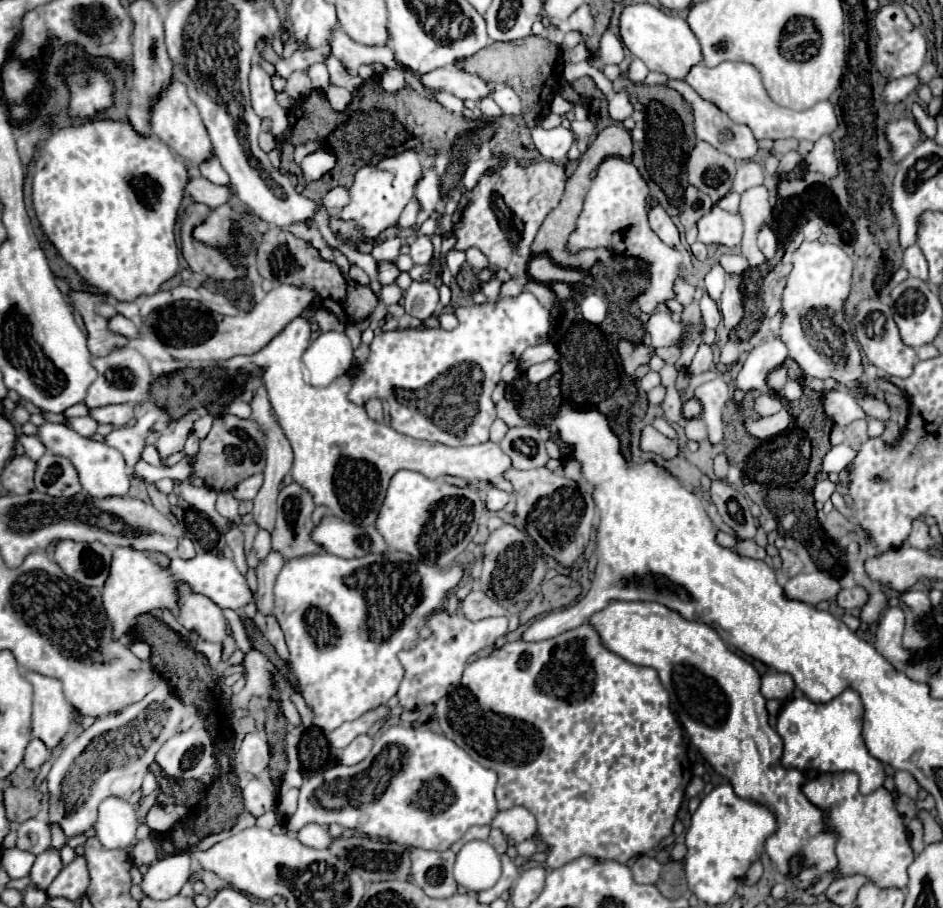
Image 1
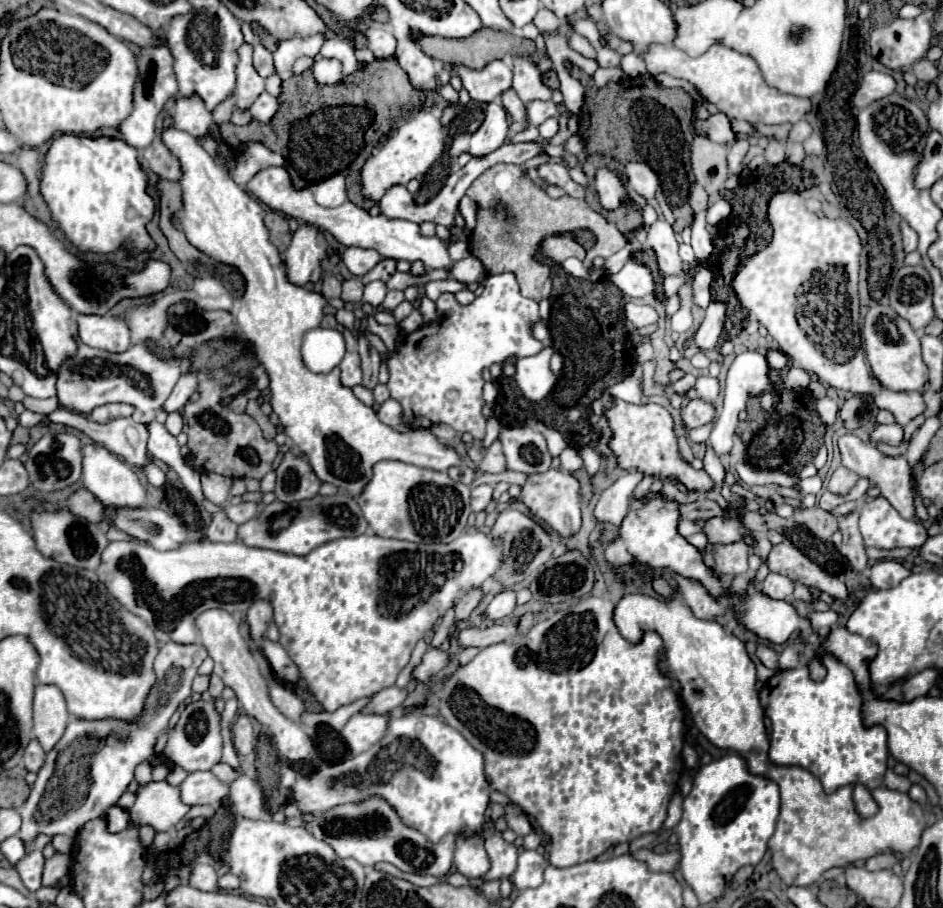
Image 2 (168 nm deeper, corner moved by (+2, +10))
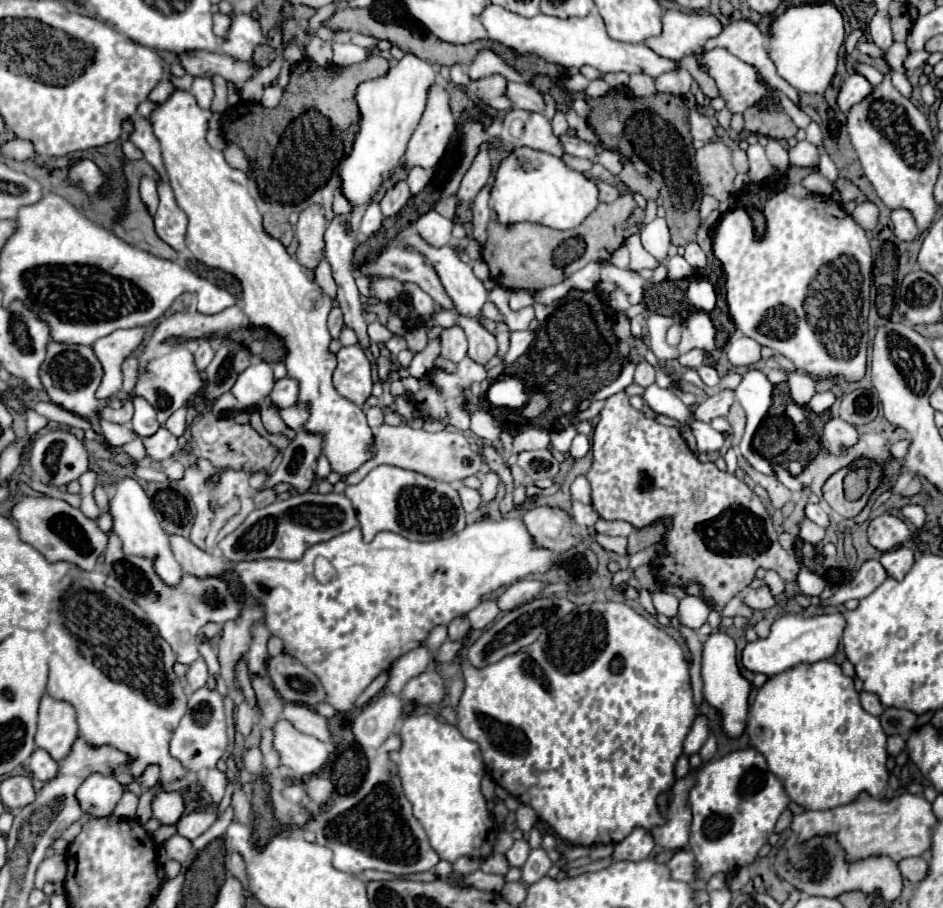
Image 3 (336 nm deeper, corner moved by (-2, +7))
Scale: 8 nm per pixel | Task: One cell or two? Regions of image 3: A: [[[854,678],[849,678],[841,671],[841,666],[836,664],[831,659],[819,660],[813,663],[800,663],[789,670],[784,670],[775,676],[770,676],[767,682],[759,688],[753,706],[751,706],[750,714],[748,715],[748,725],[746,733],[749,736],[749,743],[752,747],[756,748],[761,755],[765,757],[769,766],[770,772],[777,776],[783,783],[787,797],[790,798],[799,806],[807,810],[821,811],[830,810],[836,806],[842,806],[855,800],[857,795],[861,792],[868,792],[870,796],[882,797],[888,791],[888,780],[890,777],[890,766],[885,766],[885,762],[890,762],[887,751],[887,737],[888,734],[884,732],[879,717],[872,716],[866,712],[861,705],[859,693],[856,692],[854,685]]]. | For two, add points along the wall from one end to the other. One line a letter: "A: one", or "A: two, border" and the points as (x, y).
A: one

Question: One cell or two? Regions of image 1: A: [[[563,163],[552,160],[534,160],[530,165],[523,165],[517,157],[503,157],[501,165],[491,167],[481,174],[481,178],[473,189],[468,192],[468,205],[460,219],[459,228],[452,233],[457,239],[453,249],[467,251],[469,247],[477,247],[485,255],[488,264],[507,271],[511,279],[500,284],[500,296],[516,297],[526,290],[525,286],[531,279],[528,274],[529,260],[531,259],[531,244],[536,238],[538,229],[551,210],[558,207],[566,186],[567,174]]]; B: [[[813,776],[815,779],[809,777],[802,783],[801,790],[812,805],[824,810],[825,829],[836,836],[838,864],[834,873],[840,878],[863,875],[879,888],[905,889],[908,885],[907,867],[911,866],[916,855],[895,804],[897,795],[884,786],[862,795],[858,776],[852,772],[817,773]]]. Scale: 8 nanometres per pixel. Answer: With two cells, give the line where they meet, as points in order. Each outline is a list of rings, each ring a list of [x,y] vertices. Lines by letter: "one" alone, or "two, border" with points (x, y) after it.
A: one
B: one

